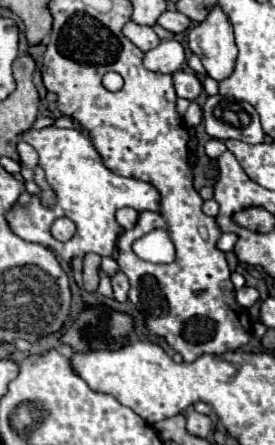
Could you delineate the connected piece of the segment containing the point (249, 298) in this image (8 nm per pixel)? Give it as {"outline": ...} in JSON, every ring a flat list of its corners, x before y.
{"outline":[[242,287,242,289,236,291,236,299,238,299,238,303,242,307,248,309,248,307,252,307,258,301,258,289,254,289,254,287]]}

